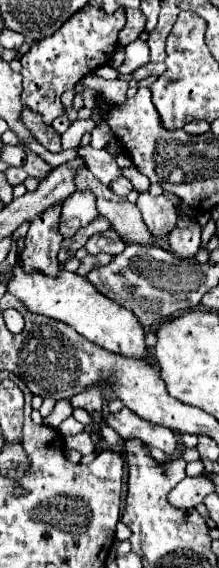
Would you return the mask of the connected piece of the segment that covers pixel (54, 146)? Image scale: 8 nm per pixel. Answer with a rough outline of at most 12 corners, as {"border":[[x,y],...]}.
{"border":[[28,107],[22,123],[42,147],[60,153],[60,135]]}

